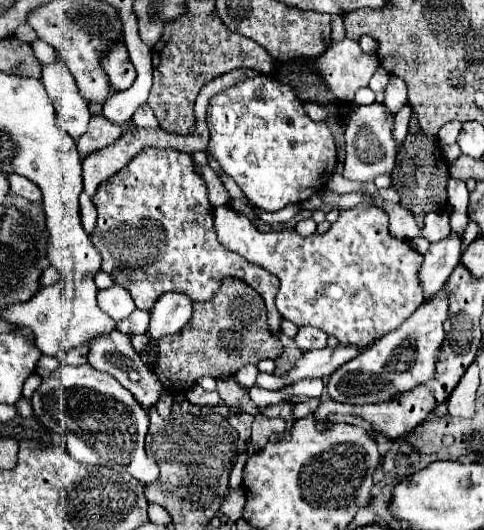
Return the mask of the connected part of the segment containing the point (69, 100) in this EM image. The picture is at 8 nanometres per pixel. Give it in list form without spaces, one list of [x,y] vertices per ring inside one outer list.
[[[57,54],[57,60],[53,64],[43,66],[41,80],[55,104],[57,120],[61,120],[63,130],[69,132],[75,140],[83,136],[89,120],[87,104],[79,96],[75,80],[67,70],[67,64],[63,62],[61,54]]]

